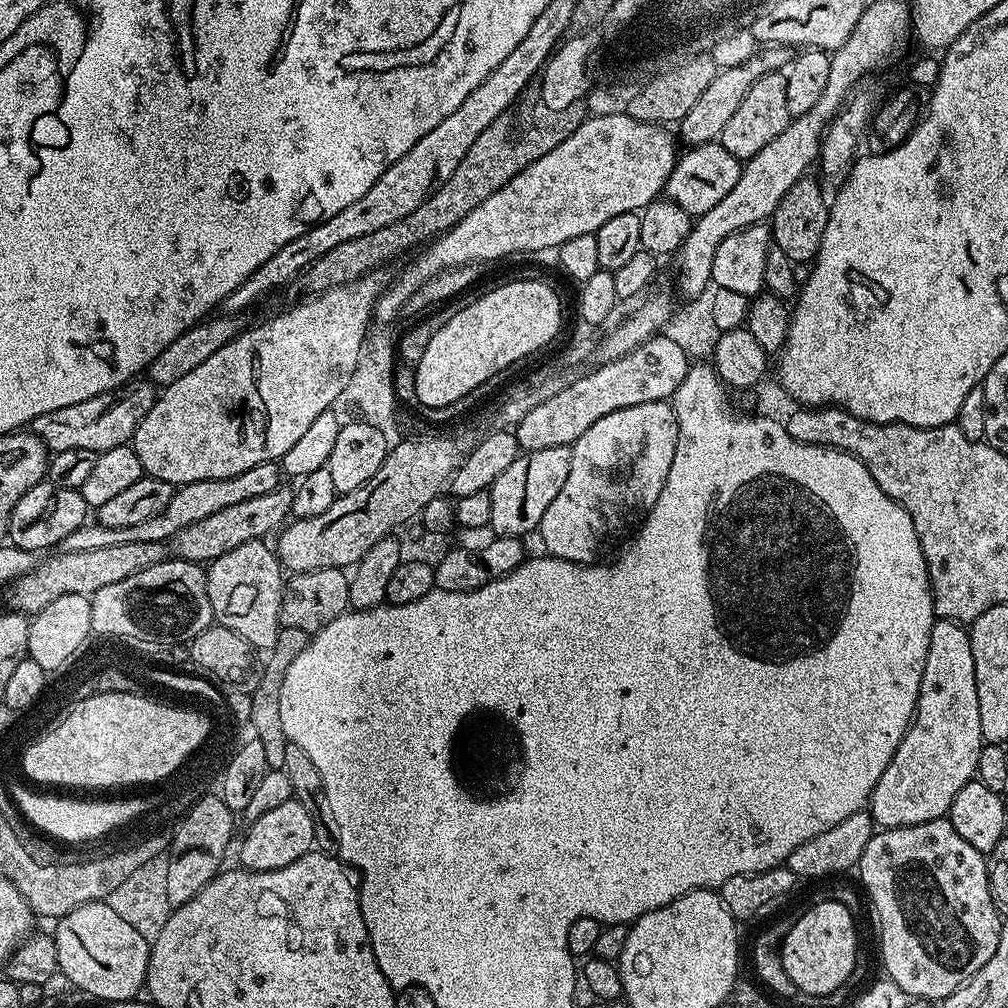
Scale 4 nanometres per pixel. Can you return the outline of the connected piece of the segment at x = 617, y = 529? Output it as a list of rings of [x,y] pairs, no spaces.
[[[667,401],[639,403],[638,406],[623,408],[594,422],[589,430],[586,430],[585,434],[582,434],[581,438],[578,438],[572,445],[569,477],[566,478],[565,485],[559,490],[554,501],[550,502],[549,509],[546,510],[545,514],[542,514],[542,522],[536,532],[544,546],[543,551],[547,555],[562,558],[564,561],[572,561],[581,566],[588,566],[599,561],[603,557],[601,554],[608,542],[620,537],[630,526],[635,527],[637,522],[652,508],[654,502],[658,500],[658,496],[662,492],[662,486],[665,485],[670,465],[673,462],[674,450],[677,449],[677,436],[676,412],[673,410],[671,403]]]

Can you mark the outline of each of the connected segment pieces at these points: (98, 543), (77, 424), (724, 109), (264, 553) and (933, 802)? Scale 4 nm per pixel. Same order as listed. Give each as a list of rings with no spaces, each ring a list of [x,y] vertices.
[[[262,462],[258,466],[250,466],[250,470],[234,474],[234,478],[206,478],[202,482],[182,484],[173,491],[166,510],[154,514],[154,518],[146,518],[146,522],[138,522],[138,526],[125,528],[111,528],[102,526],[99,522],[88,522],[83,528],[74,530],[74,534],[67,536],[62,548],[65,552],[77,552],[99,550],[101,546],[118,546],[118,542],[168,542],[176,536],[178,530],[194,522],[202,522],[202,518],[210,518],[210,514],[226,510],[226,506],[246,502],[246,498],[259,498],[261,494],[270,494],[270,490],[281,487],[281,484],[282,468],[276,462]]]
[[[136,378],[116,389],[114,395],[104,392],[101,396],[86,398],[86,402],[74,402],[74,406],[50,410],[50,414],[38,414],[38,418],[32,420],[30,431],[43,442],[49,453],[81,448],[99,454],[131,441],[142,418],[150,414],[157,395],[158,389],[151,380]]]
[[[764,46],[757,50],[748,61],[742,62],[741,65],[721,68],[717,71],[714,82],[706,86],[706,91],[702,93],[702,98],[694,102],[694,106],[678,121],[680,128],[679,139],[685,140],[685,145],[695,146],[697,144],[710,144],[719,137],[722,126],[730,122],[730,117],[734,115],[734,110],[738,110],[738,105],[742,98],[746,98],[746,90],[771,72],[779,72],[789,63],[790,52],[784,46]]]
[[[251,540],[242,546],[234,546],[234,550],[230,550],[219,556],[217,560],[211,561],[206,568],[208,597],[215,623],[234,630],[234,634],[242,634],[242,638],[246,638],[246,642],[250,642],[257,650],[270,650],[278,638],[282,627],[280,607],[286,583],[285,573],[282,571],[282,565],[275,551],[269,545],[267,548],[266,545],[264,540]]]
[[[937,619],[930,630],[930,650],[926,654],[926,670],[922,670],[916,715],[912,717],[894,758],[890,758],[890,766],[882,770],[882,778],[878,778],[878,786],[874,786],[872,791],[870,811],[873,821],[881,829],[886,829],[945,819],[954,802],[954,794],[974,779],[978,754],[985,743],[982,721],[978,718],[978,686],[974,678],[974,654],[970,650],[968,628],[955,620]]]

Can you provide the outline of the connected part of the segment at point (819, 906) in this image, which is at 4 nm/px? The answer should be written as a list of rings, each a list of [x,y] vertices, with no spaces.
[[[831,898],[817,902],[813,908],[799,913],[797,921],[785,935],[780,948],[782,965],[790,976],[797,993],[808,996],[828,996],[848,983],[858,961],[856,955],[856,921],[846,906]]]

